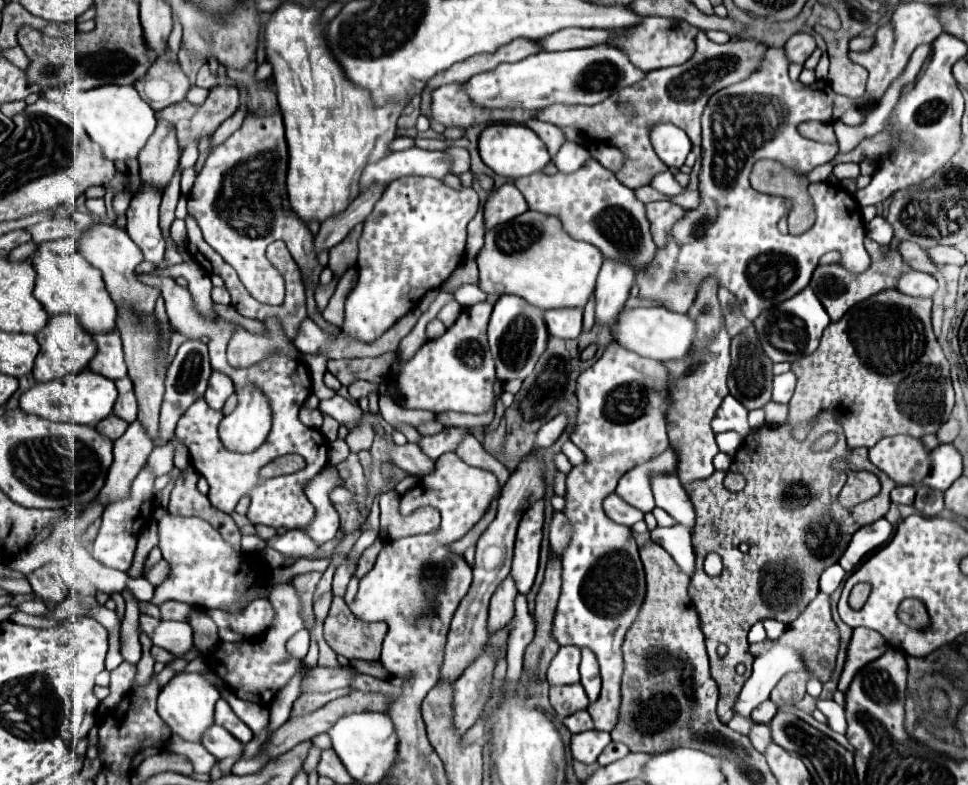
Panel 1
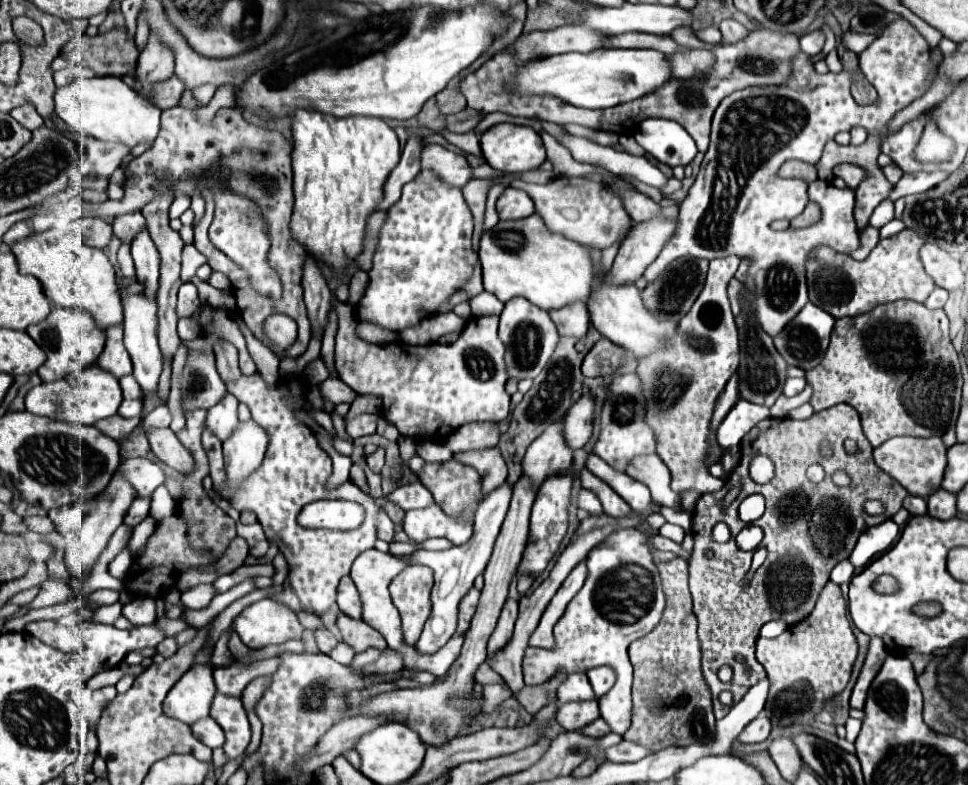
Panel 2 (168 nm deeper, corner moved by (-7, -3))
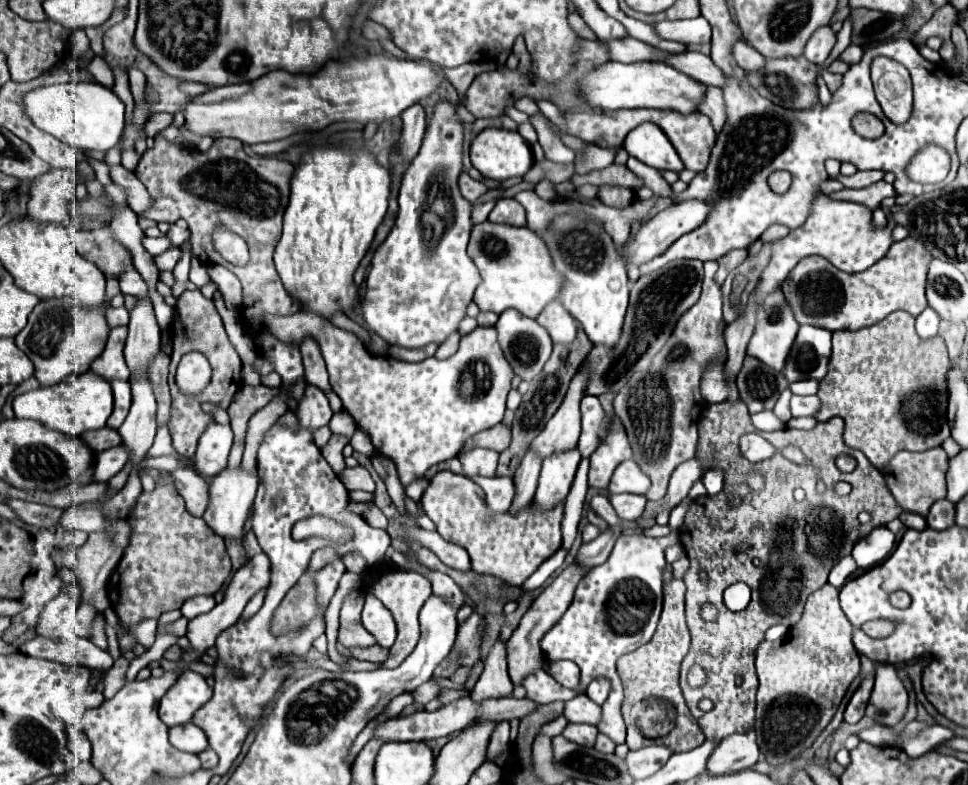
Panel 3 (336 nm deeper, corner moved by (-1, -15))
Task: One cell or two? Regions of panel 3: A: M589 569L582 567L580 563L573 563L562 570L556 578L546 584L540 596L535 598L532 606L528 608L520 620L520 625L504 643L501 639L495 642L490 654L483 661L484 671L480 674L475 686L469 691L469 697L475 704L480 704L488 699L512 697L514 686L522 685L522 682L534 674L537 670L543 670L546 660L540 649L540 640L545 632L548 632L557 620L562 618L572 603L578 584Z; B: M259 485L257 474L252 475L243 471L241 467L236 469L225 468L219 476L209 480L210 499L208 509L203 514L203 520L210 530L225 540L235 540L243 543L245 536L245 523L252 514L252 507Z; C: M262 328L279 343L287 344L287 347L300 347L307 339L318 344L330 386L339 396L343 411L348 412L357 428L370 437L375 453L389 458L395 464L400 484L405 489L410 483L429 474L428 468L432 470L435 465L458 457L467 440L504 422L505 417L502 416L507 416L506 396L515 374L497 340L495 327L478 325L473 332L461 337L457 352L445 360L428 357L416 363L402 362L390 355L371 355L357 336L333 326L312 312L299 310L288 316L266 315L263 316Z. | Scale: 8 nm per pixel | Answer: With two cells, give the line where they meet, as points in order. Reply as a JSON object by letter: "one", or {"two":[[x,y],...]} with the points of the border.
{"A":{"two":[[505,643],[507,673],[509,680],[514,685]]},"B":"one","C":"one"}

